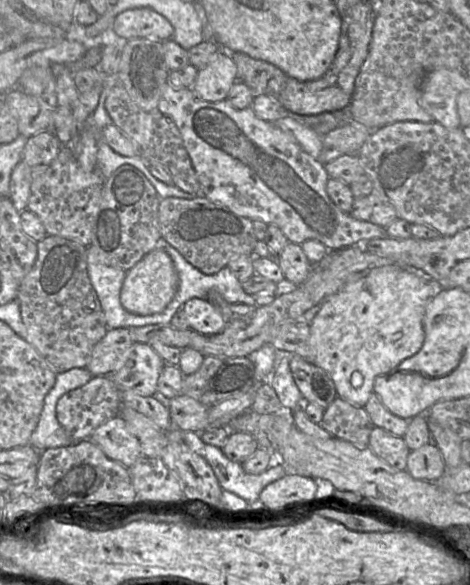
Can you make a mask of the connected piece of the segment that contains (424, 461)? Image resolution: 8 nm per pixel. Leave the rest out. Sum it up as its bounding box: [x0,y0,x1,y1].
[406,443,446,482]

